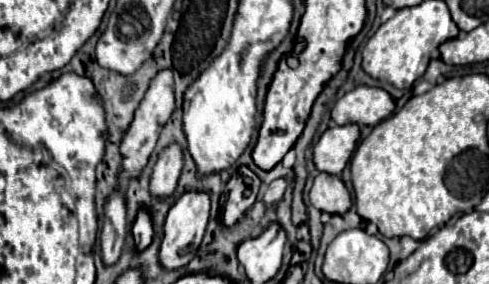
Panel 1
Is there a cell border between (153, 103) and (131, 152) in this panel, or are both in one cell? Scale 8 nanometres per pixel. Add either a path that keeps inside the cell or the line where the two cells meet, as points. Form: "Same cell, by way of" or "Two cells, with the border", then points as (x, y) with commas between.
Same cell, by way of (141, 127)

